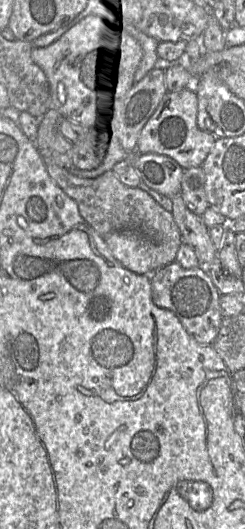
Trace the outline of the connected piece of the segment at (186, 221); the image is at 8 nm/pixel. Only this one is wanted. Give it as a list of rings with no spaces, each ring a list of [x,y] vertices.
[[[181,193],[172,197],[172,215],[179,228],[182,243],[191,246],[199,260],[199,266],[206,268],[217,257],[209,236],[209,228],[205,225],[202,216],[188,209]]]

